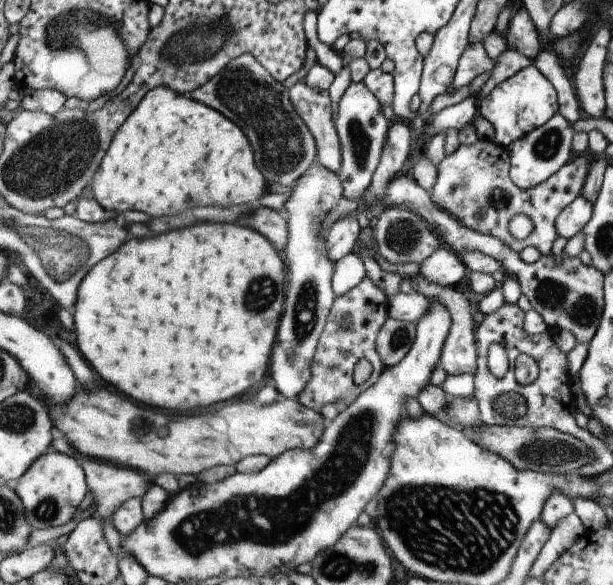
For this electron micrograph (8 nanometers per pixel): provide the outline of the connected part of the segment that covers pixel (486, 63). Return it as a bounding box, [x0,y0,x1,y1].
[450,43,494,89]

